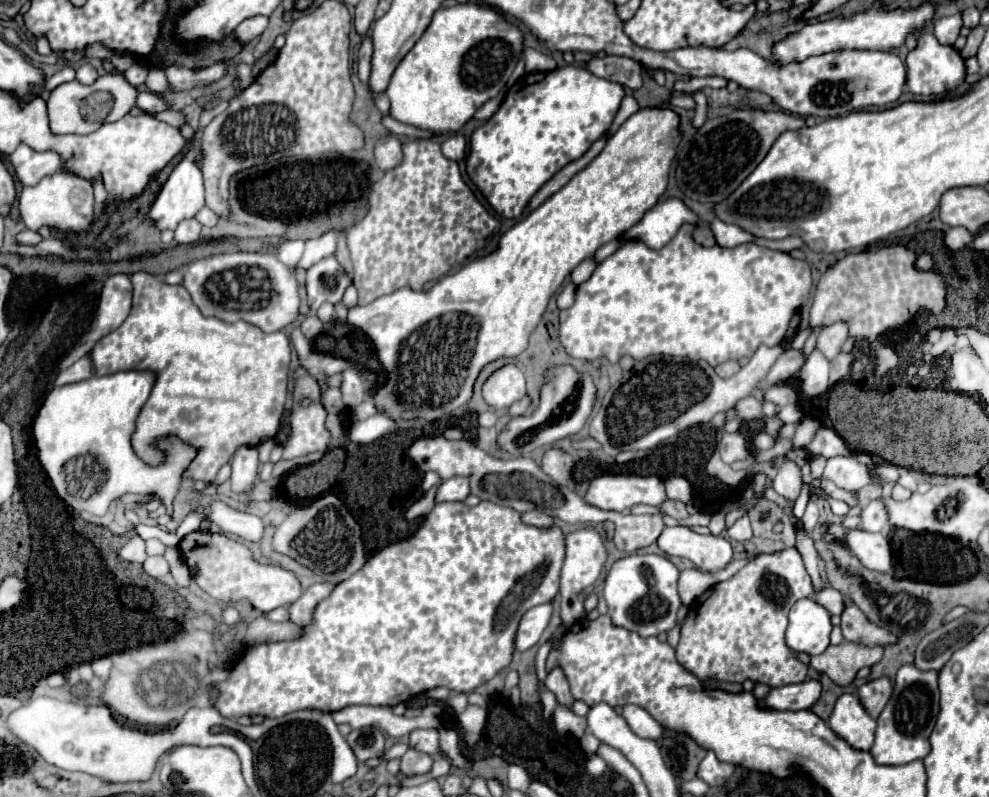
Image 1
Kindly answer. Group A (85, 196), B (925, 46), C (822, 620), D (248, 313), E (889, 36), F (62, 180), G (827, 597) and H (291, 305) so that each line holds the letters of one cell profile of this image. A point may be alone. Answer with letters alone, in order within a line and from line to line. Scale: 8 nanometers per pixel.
A F
B
C
D H
E
G

